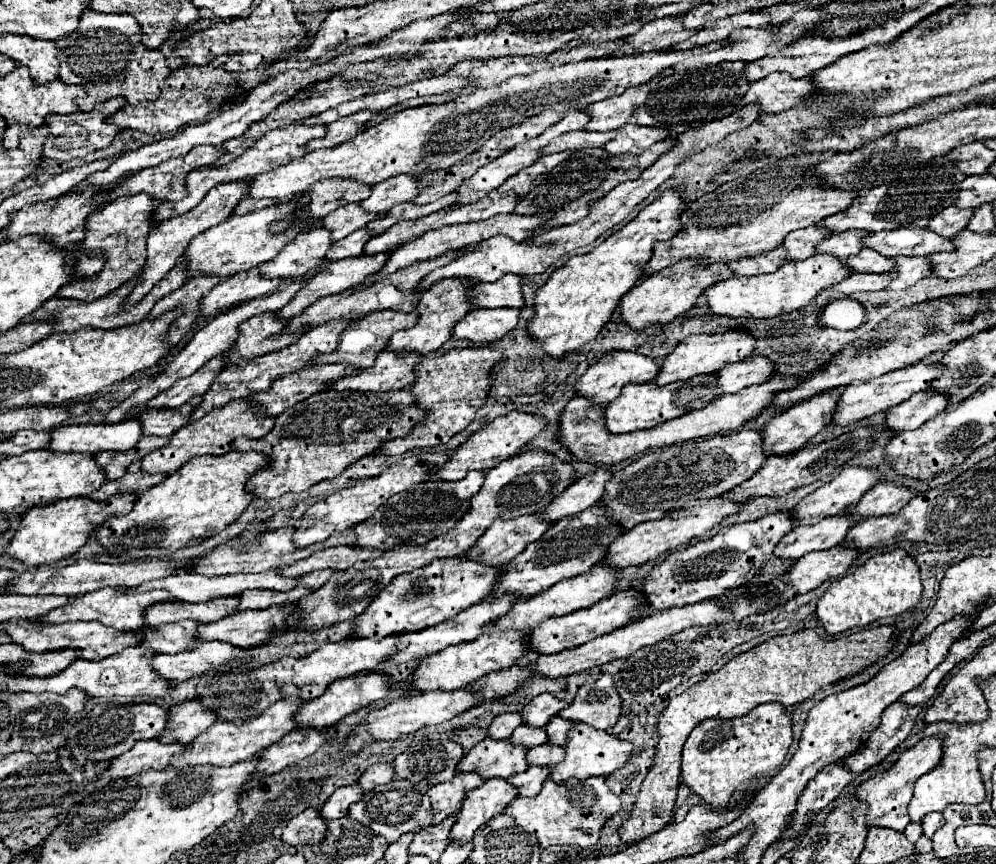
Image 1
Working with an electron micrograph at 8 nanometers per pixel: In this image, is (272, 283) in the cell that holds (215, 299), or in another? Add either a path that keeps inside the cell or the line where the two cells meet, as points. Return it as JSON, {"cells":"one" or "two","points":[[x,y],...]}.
{"cells":"one","points":[[228,291]]}

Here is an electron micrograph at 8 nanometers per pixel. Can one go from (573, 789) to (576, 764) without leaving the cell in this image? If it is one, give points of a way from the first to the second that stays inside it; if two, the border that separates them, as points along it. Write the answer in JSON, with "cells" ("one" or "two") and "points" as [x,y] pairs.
{"cells":"two","points":[[551,777],[558,784],[563,784],[569,779],[586,780],[586,778],[591,777],[606,777]]}

